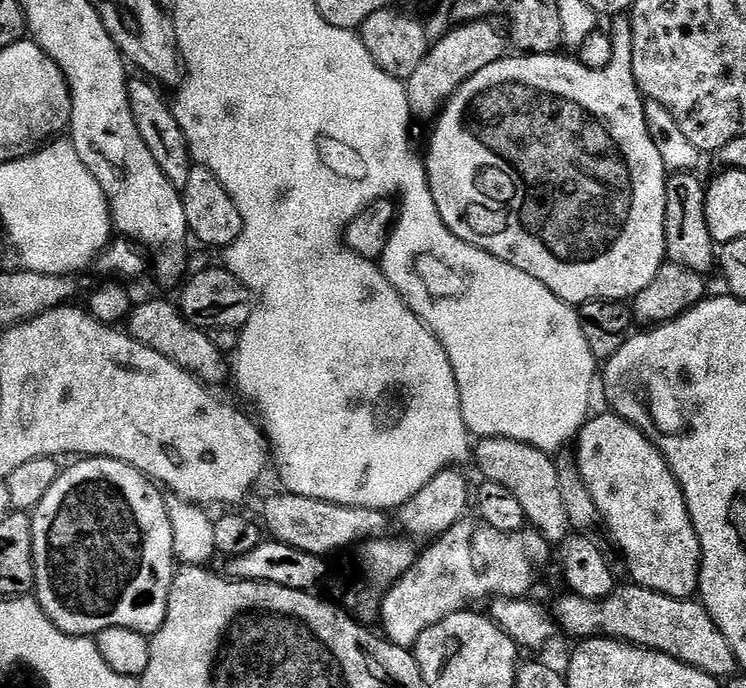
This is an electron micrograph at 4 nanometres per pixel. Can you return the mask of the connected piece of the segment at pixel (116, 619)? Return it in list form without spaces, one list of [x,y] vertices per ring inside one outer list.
[[[93,456],[77,459],[75,463],[77,464],[69,472],[68,469],[61,471],[60,475],[56,477],[54,486],[50,486],[50,490],[46,490],[42,502],[30,516],[32,522],[32,561],[34,562],[34,578],[36,579],[34,599],[40,603],[42,610],[54,622],[54,626],[71,636],[94,638],[102,630],[125,628],[151,637],[166,622],[166,610],[170,602],[170,590],[174,575],[174,567],[172,568],[172,564],[174,565],[174,534],[167,514],[165,493],[143,472],[126,462],[118,462],[105,456]]]

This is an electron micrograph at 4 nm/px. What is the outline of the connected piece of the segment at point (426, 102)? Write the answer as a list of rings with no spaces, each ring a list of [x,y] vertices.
[[[474,20],[471,24],[461,24],[453,27],[453,32],[448,32],[440,41],[433,43],[428,49],[426,58],[422,62],[422,66],[418,66],[418,70],[414,70],[414,74],[406,82],[408,90],[408,101],[410,102],[410,110],[413,117],[431,121],[443,109],[444,105],[452,99],[454,93],[459,90],[464,83],[474,74],[478,74],[478,70],[486,70],[486,66],[491,64],[499,65],[505,59],[504,40],[506,44],[506,36],[495,28],[495,23],[488,20]]]

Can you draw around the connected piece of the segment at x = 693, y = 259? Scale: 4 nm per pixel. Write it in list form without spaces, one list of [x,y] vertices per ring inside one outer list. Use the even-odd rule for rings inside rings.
[[[678,172],[668,176],[666,190],[666,246],[667,259],[673,264],[701,274],[708,274],[718,264],[718,245],[706,226],[706,184],[698,175]]]

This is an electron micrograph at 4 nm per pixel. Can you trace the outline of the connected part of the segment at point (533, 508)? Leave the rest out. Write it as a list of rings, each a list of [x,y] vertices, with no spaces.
[[[510,438],[481,439],[475,445],[474,460],[480,467],[485,481],[493,480],[498,486],[506,486],[514,498],[518,498],[528,521],[552,546],[560,546],[570,535],[570,525],[566,518],[566,506],[562,506],[562,486],[558,482],[556,460],[549,453],[538,450],[526,442],[518,442]]]

